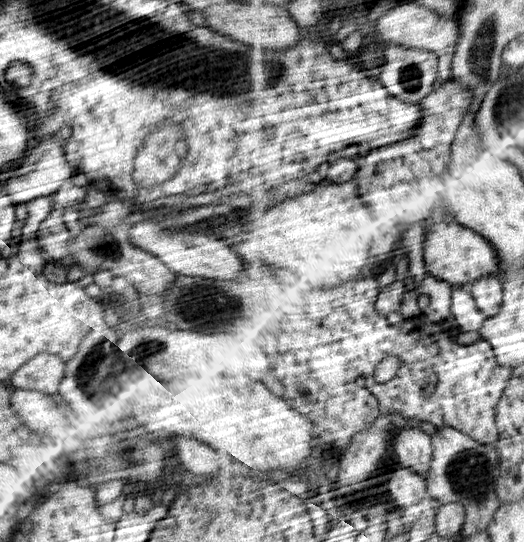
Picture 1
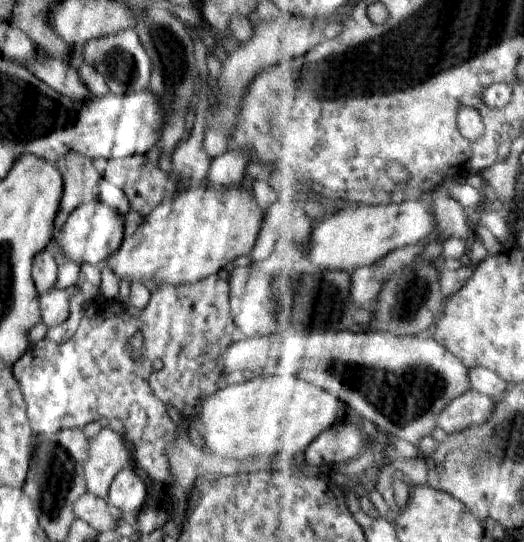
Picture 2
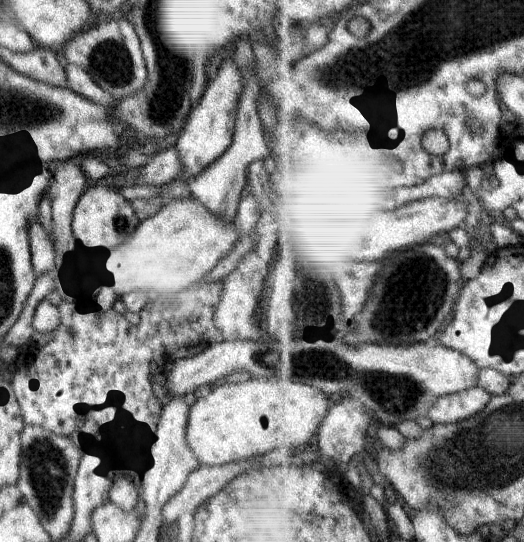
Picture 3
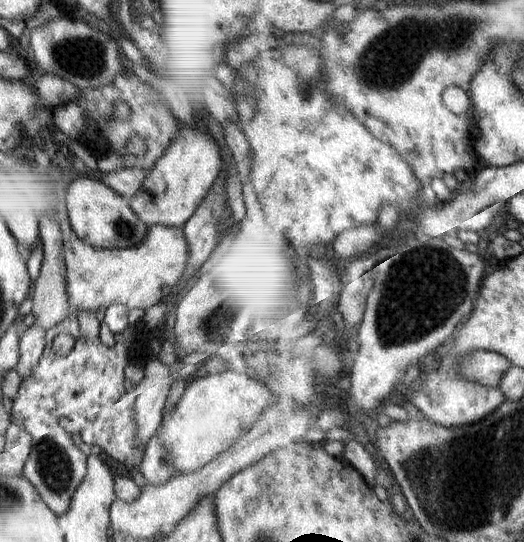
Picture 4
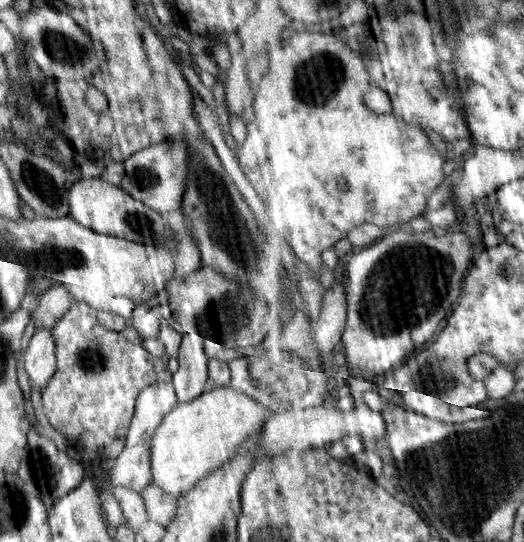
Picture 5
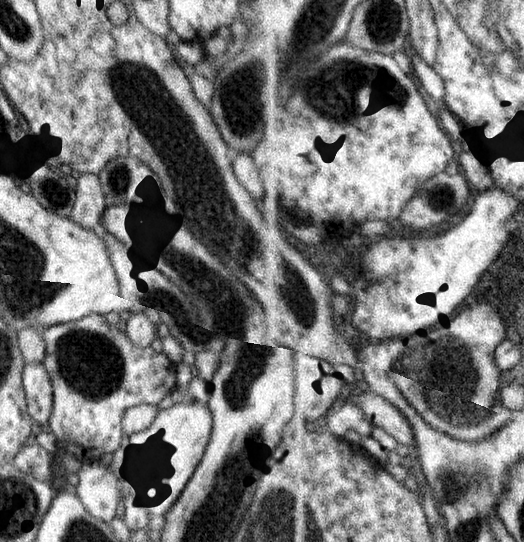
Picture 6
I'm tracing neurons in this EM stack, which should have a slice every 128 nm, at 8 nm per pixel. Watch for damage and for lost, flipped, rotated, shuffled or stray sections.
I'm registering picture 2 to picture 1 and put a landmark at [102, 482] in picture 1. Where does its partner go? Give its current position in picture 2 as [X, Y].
[405, 487]

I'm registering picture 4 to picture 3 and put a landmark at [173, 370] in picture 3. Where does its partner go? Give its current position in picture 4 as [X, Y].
[149, 377]

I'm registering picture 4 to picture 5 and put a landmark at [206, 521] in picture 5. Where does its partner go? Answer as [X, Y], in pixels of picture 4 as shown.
[199, 514]

